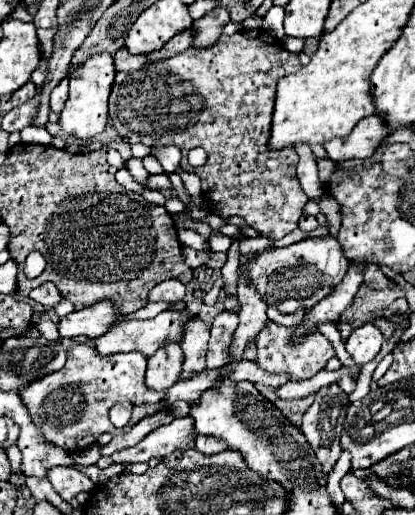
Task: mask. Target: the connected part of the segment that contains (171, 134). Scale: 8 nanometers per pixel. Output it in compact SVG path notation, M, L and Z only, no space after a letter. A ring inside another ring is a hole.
M257 28L243 30L233 36L221 36L221 40L213 48L189 48L175 58L159 62L151 62L147 56L133 56L127 48L117 50L113 56L117 76L109 98L109 116L115 124L117 134L125 142L141 142L147 146L175 144L183 154L181 168L199 176L204 197L211 204L219 204L217 214L223 220L231 216L241 216L247 226L271 240L279 240L297 228L299 216L303 214L303 206L309 200L307 194L301 190L295 174L299 162L297 152L295 148L285 148L283 152L271 152L267 148L267 140L271 136L275 86L279 78L301 68L297 54L287 52L277 38ZM197 146L205 148L209 154L203 170L197 170L187 162L187 152Z

